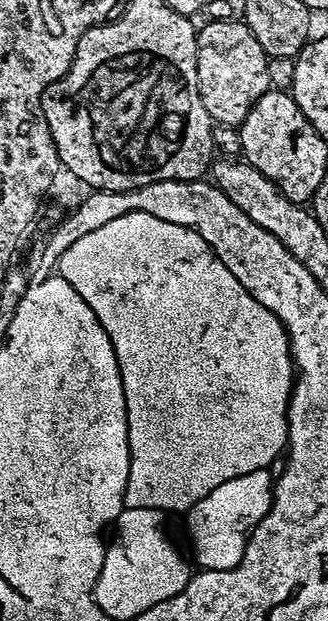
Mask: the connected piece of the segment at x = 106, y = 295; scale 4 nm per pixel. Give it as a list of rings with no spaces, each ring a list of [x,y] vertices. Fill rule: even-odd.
[[[128,212],[124,216],[116,216],[116,220],[108,220],[108,224],[96,228],[96,232],[80,236],[80,240],[76,240],[72,248],[60,256],[57,271],[64,276],[64,280],[68,280],[68,284],[72,284],[72,288],[76,288],[76,292],[80,292],[80,296],[84,296],[84,304],[96,312],[96,320],[100,320],[104,332],[108,332],[108,340],[112,340],[116,360],[120,364],[120,380],[124,384],[124,400],[128,408],[130,449],[128,484],[122,495],[125,507],[160,509],[168,514],[187,513],[198,500],[226,480],[271,467],[278,453],[280,456],[287,449],[290,429],[286,413],[290,407],[290,394],[294,391],[296,371],[294,365],[287,361],[286,341],[282,337],[281,326],[263,309],[256,296],[249,294],[244,284],[240,284],[240,280],[236,280],[236,276],[224,268],[204,236],[189,230],[187,226],[160,220],[160,216],[148,216],[148,212]]]

